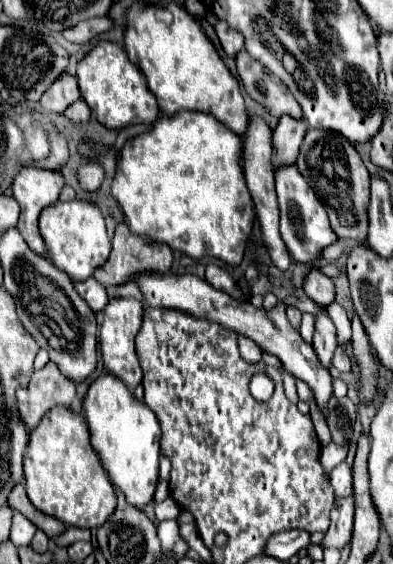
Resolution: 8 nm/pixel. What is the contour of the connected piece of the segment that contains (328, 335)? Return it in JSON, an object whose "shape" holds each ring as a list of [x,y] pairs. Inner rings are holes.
{"shape":[[[319,314],[315,318],[315,336],[313,336],[313,350],[319,358],[319,362],[331,370],[331,360],[333,354],[337,350],[339,342],[337,342],[337,330],[331,322],[331,318],[327,314]]]}

